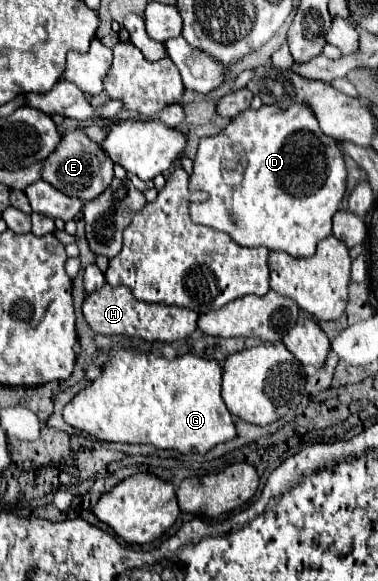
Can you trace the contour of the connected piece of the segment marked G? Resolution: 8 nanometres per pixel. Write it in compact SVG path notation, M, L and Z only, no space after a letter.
M112 347L98 379L64 407L64 421L100 441L150 443L180 453L206 453L236 435L234 419L220 397L222 367L196 355L172 361L132 347Z

